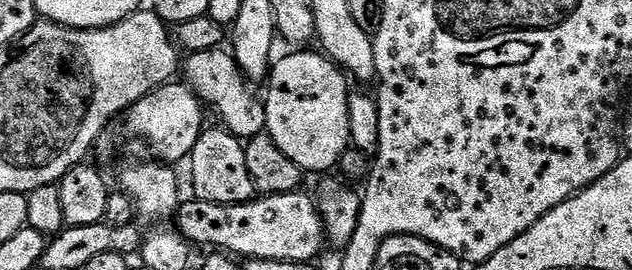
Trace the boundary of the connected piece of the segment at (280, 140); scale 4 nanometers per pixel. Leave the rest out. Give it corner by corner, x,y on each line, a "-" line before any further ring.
290,51
287,57
279,56
273,62
268,74
270,86
264,92
264,104
266,106
266,128
271,139
307,174
329,174
330,168
337,166
342,156
351,148
350,128
348,127
348,99
352,92
351,82
347,74
339,69
336,62
330,60
325,53
315,51

